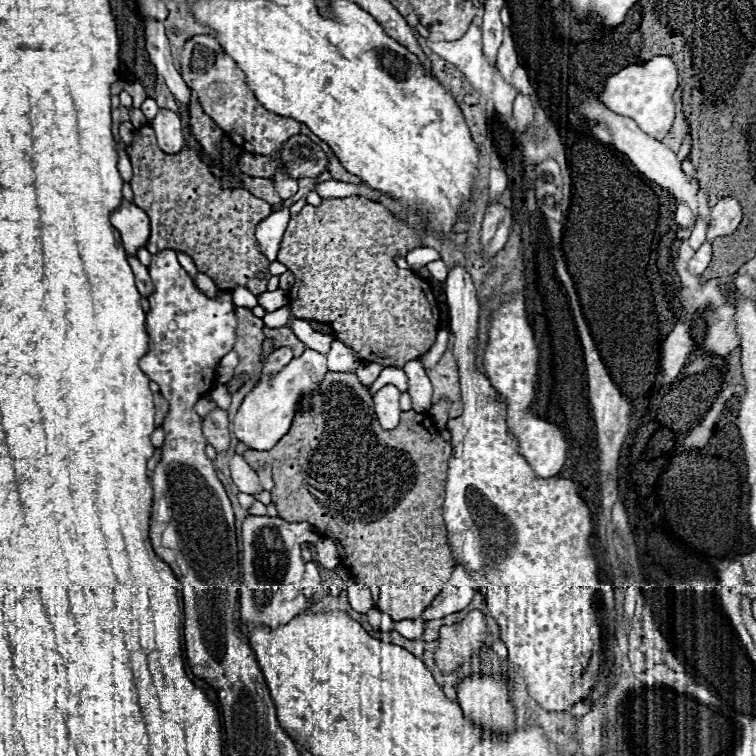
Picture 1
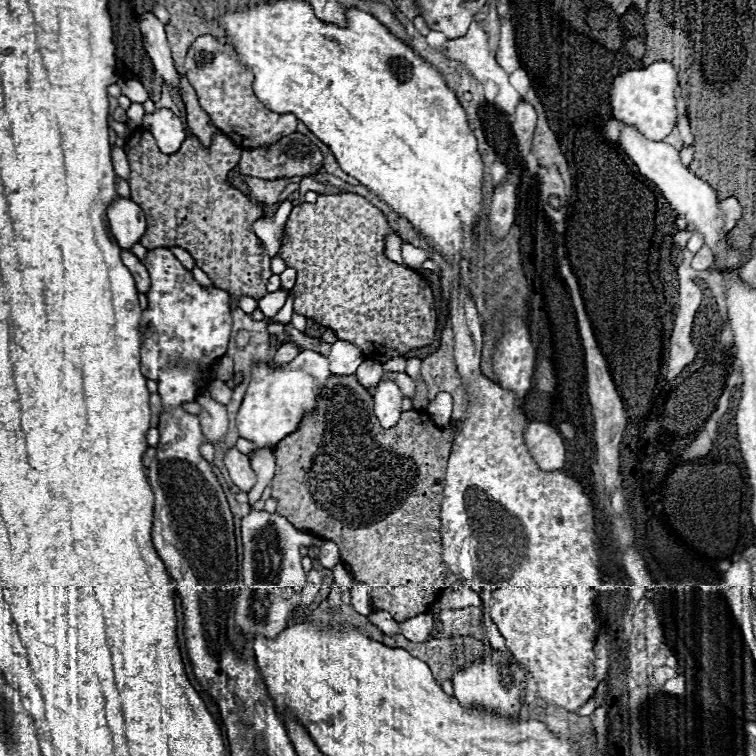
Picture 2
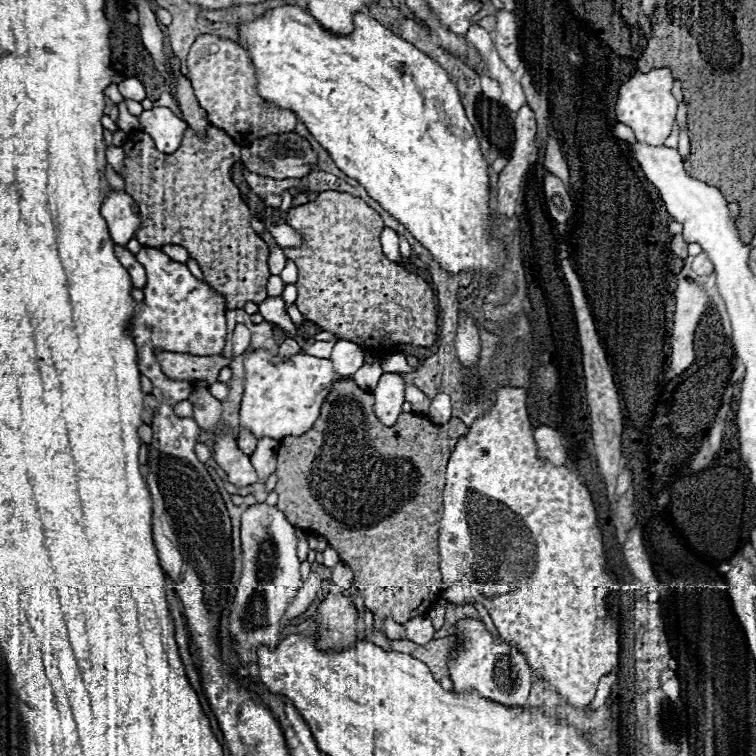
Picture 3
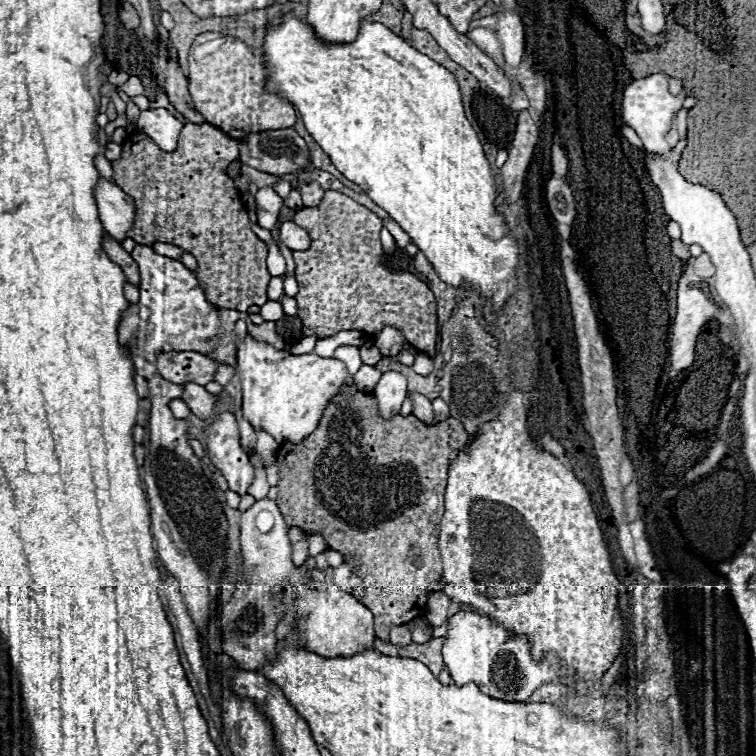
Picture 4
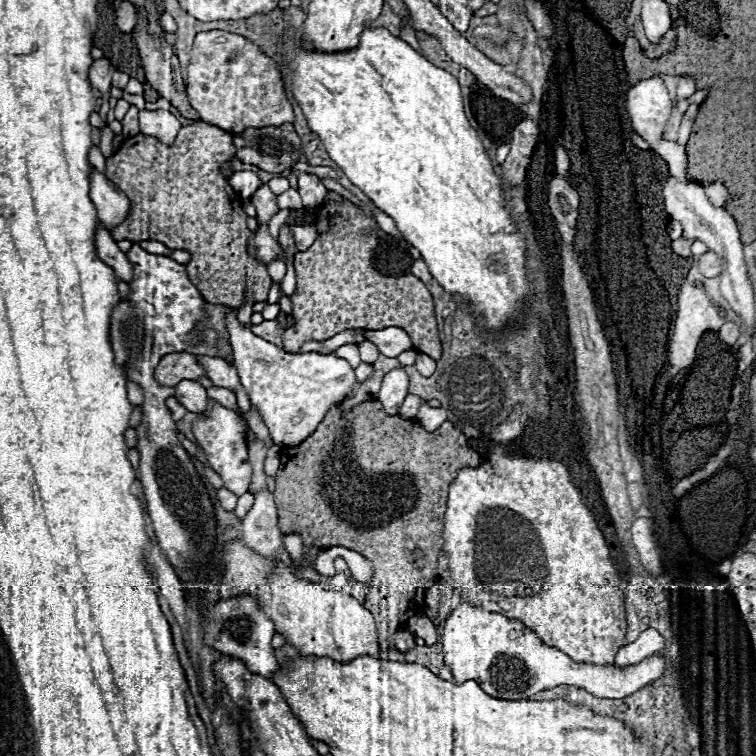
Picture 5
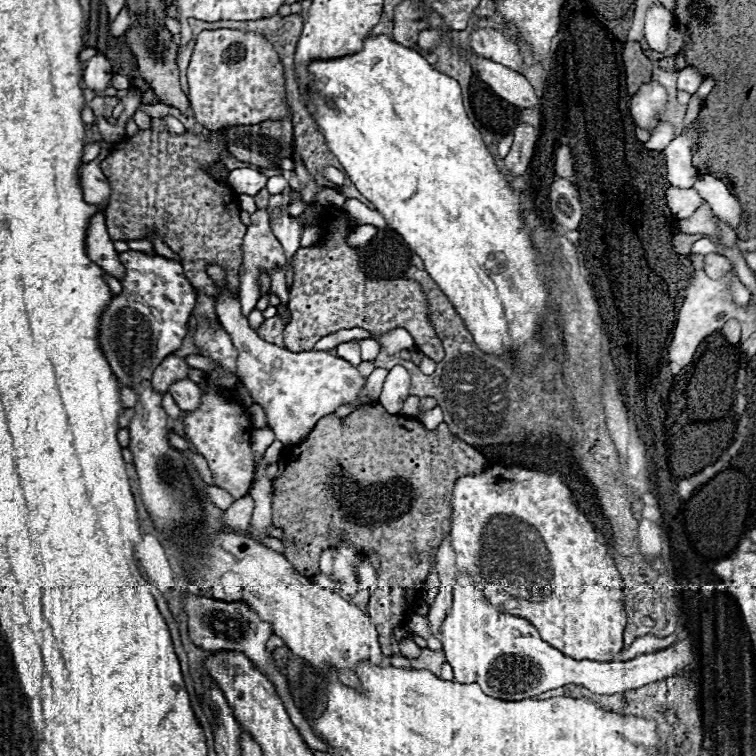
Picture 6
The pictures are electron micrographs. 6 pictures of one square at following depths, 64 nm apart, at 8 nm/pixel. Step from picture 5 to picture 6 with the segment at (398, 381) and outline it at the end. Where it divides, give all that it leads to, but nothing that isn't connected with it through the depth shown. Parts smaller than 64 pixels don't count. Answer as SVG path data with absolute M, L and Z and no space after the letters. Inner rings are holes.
M396 364L384 380L384 388L378 402L386 408L386 412L400 414L402 404L408 398L408 390L410 390L410 374L406 372L404 366Z

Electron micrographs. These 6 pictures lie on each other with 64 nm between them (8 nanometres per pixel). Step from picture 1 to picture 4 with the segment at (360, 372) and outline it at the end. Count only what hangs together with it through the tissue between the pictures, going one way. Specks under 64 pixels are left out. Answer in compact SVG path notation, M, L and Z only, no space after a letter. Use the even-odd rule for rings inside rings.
M364 364L364 366L354 374L354 384L356 384L358 390L368 390L368 388L374 388L374 386L378 384L380 376L382 376L380 370L376 370L374 366L366 366L366 364Z

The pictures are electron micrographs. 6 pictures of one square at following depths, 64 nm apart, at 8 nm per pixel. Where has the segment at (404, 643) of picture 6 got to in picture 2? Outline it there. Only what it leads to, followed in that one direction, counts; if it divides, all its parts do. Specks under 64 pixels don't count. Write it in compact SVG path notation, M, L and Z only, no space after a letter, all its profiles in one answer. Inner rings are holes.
M370 612L370 614L368 614L368 620L370 620L374 626L378 626L384 634L390 634L390 636L400 634L400 626L390 618L388 612Z

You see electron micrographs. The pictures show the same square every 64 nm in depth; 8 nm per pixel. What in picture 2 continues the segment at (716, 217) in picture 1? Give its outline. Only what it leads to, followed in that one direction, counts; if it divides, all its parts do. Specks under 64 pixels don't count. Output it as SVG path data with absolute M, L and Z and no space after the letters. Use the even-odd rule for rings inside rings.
M734 196L722 200L720 210L722 210L726 222L738 222L740 220L740 204L738 204L738 200Z

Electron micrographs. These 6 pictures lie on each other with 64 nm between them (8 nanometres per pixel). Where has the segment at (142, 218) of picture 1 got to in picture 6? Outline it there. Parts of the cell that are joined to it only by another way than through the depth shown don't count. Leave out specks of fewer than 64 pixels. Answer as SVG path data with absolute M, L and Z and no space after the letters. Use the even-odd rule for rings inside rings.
M100 160L82 164L80 180L82 180L82 190L84 190L84 200L90 204L96 204L100 212L104 214L106 208L110 206L112 188L108 184L108 178L100 170Z

